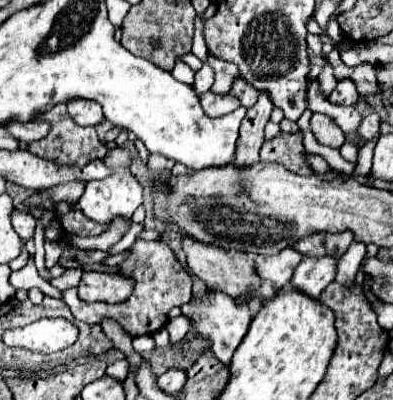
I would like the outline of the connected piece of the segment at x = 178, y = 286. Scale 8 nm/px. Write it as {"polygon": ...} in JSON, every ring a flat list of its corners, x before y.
{"polygon":[[137,239,131,245,131,255,119,265,119,271,133,277,137,283,131,297,125,303,115,303,115,305,86,303,78,298,77,287,63,291,63,301,71,309,77,321,101,323,103,317,113,317,127,333,137,337,143,333,155,333,167,323,167,313,171,307,179,307,191,301,191,277,163,241]]}

